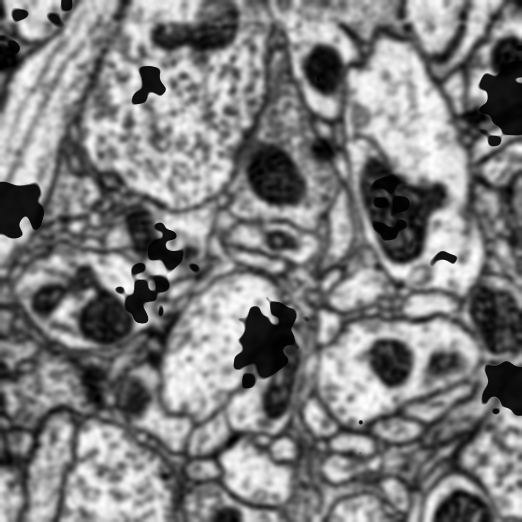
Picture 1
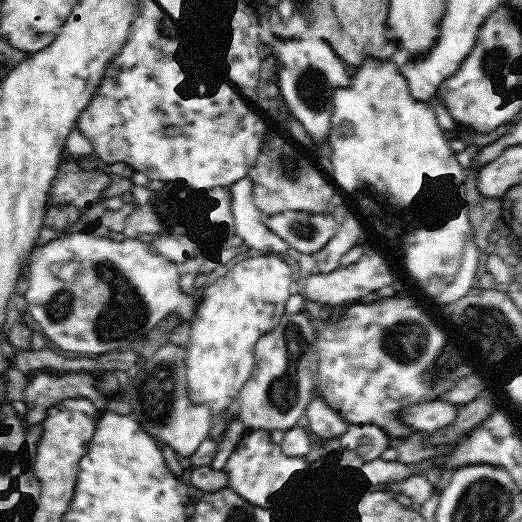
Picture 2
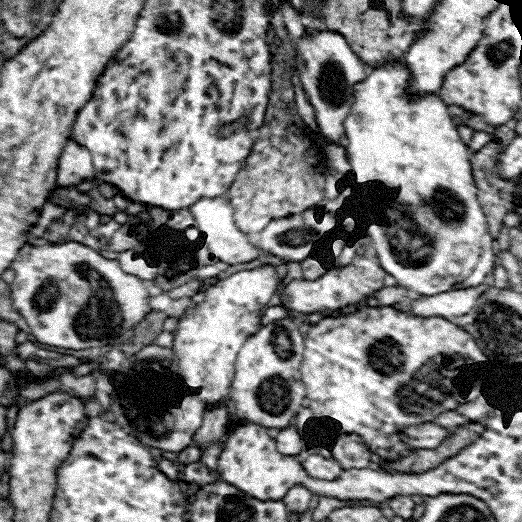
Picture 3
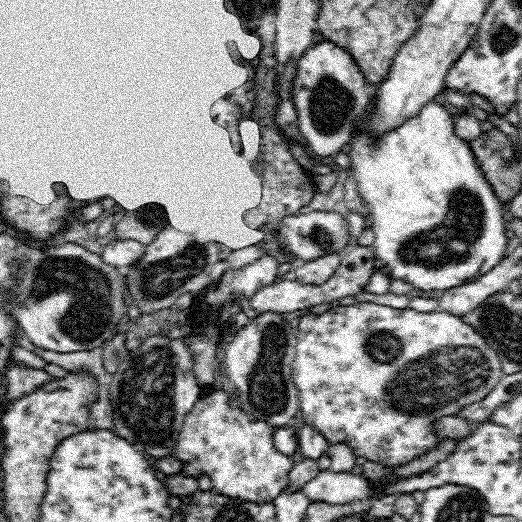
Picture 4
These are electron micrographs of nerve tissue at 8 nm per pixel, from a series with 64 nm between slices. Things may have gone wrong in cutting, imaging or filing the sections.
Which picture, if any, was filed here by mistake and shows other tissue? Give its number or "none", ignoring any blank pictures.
none

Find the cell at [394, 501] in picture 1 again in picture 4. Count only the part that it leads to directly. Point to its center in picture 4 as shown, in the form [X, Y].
[406, 506]

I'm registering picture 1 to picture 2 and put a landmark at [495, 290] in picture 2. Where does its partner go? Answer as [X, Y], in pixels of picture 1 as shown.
[507, 279]

